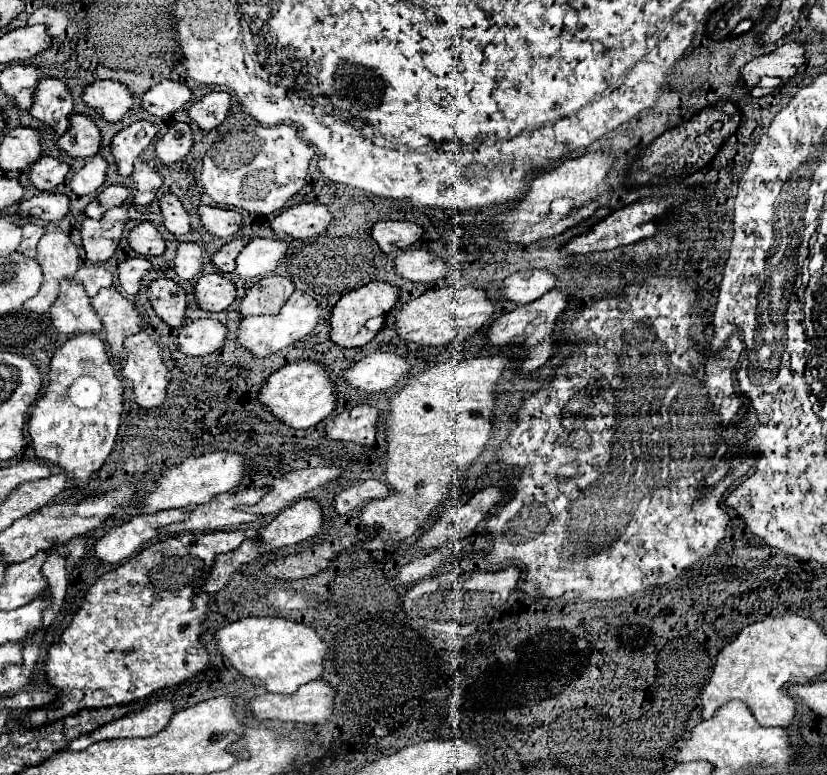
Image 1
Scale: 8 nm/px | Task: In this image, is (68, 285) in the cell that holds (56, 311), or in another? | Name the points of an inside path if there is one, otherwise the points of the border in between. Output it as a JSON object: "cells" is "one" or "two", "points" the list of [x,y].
{"cells":"one","points":[[63,298]]}

